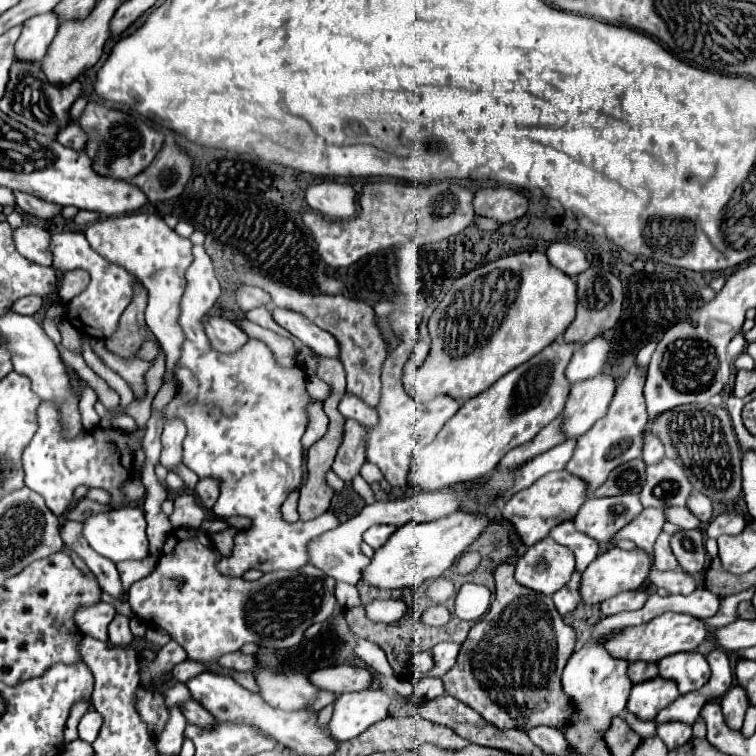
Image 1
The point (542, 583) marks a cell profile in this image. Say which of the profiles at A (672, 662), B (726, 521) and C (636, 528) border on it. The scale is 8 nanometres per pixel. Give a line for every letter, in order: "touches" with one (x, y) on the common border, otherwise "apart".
A: apart
B: apart
C: apart

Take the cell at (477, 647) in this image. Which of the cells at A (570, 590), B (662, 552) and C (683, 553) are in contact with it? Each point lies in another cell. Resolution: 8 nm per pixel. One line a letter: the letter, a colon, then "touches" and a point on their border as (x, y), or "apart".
A: touches (556, 608)
B: apart
C: apart

